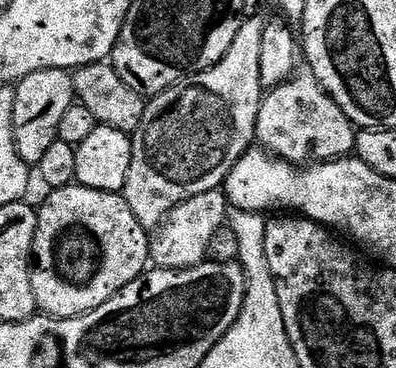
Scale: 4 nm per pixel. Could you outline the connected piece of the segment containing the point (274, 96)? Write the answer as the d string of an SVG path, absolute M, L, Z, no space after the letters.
M296 76L264 96L255 124L258 142L292 163L322 163L348 156L355 148L356 126L314 76L306 76Z

